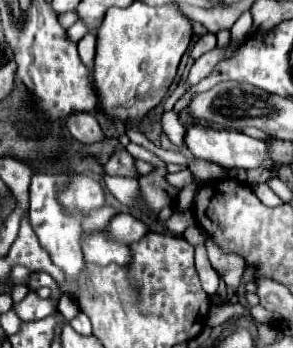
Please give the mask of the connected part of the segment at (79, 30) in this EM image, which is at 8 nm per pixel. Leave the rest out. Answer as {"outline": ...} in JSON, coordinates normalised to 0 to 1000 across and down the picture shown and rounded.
{"outline":[[[259,60],[259,66],[225,89],[225,101],[232,101],[232,112],[239,112],[246,124],[266,124],[294,95],[307,95],[307,89],[300,89],[300,78],[294,78],[287,66],[273,66],[273,60]]]}

